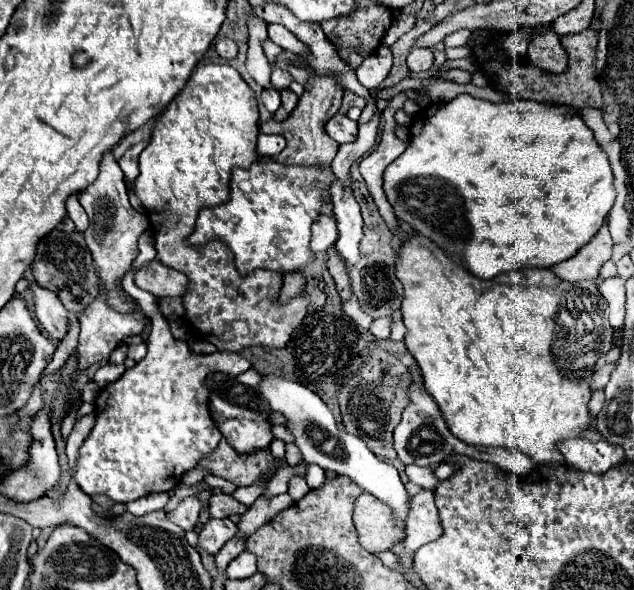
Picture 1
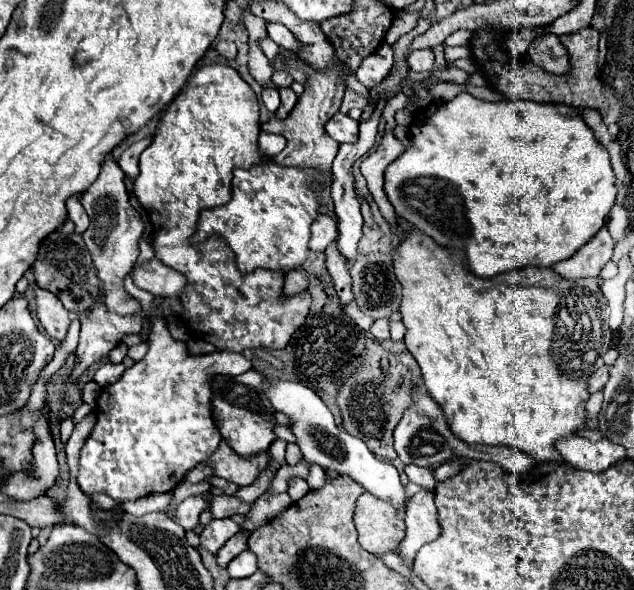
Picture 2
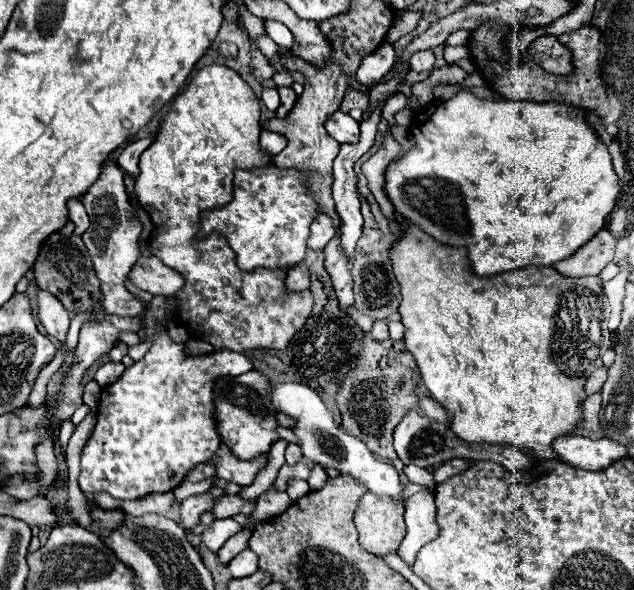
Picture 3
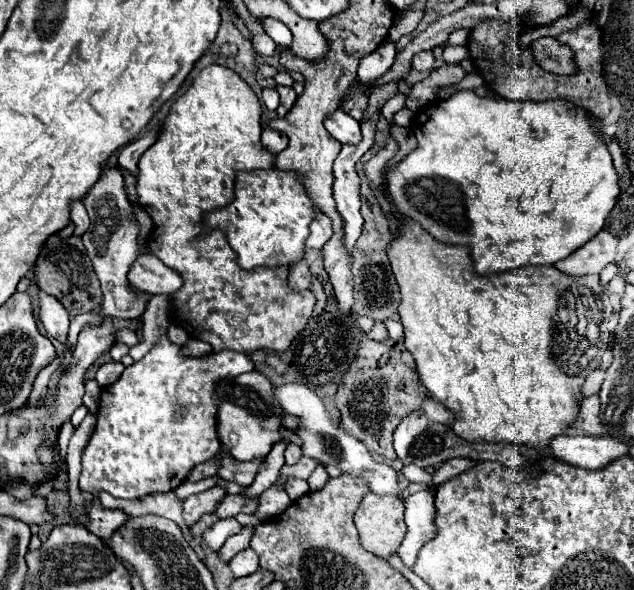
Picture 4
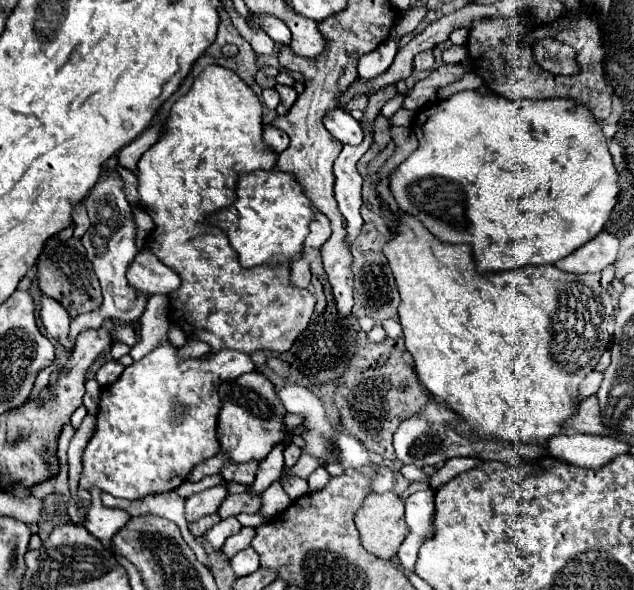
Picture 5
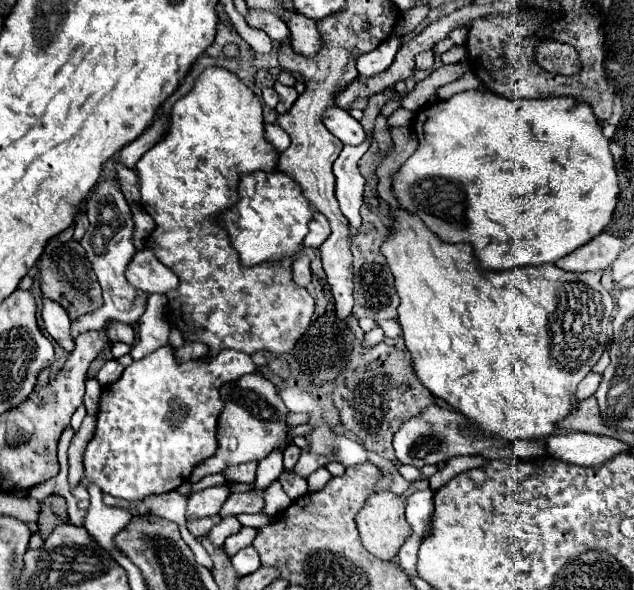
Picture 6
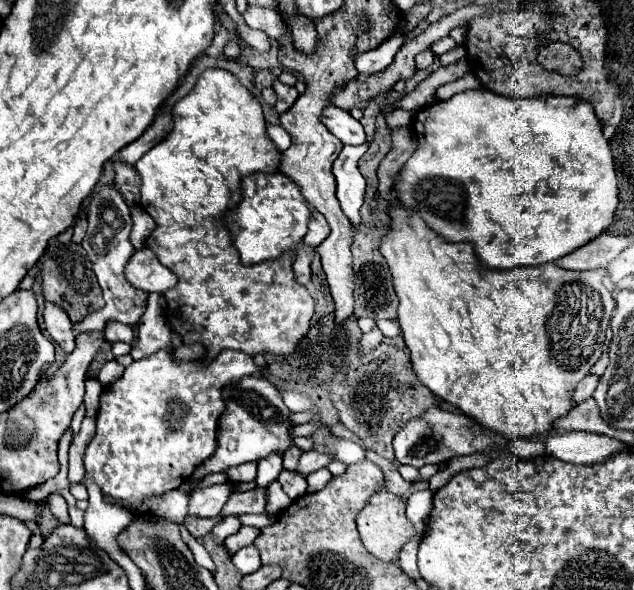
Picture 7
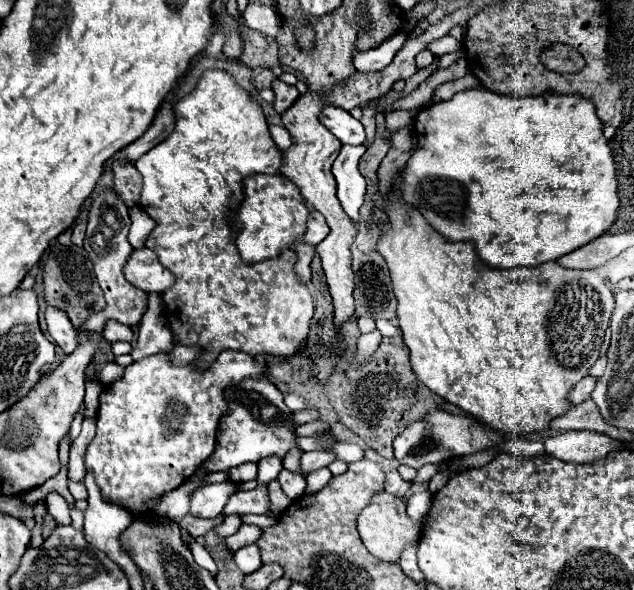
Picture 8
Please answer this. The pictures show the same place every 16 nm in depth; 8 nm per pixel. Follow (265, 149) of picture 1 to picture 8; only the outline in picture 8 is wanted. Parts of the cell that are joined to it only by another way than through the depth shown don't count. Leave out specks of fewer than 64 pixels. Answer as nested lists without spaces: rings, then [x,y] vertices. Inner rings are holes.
[[[270,124],[268,130],[270,130],[270,136],[272,136],[272,140],[274,140],[274,144],[278,146],[280,152],[290,148],[290,134],[288,134],[288,130],[284,130],[282,126],[274,126],[274,124]]]

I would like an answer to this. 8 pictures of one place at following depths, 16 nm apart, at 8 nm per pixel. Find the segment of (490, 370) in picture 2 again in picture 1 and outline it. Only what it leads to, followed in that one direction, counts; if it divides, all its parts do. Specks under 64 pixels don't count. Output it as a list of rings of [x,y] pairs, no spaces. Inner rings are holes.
[[[414,234],[412,240],[406,240],[396,256],[396,276],[404,284],[404,300],[402,300],[402,320],[408,328],[406,332],[406,348],[414,356],[420,366],[424,388],[438,404],[448,430],[462,442],[470,446],[486,446],[486,448],[508,448],[512,452],[520,452],[532,458],[540,466],[548,464],[564,464],[564,456],[558,450],[558,444],[568,438],[582,438],[584,432],[590,430],[592,414],[588,402],[592,398],[590,380],[594,374],[594,366],[602,366],[606,354],[614,344],[614,330],[608,324],[608,304],[596,288],[594,280],[582,280],[578,284],[558,280],[548,268],[524,268],[508,274],[500,274],[494,280],[480,280],[472,276],[464,266],[450,260],[444,250],[440,250],[428,238]]]

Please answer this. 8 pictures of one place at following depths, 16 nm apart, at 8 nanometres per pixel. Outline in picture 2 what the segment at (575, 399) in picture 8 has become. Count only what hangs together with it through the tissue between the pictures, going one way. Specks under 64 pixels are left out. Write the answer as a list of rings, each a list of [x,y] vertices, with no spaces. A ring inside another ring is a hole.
[[[602,366],[598,368],[592,376],[590,376],[590,384],[588,384],[588,390],[590,392],[596,392],[596,390],[602,390],[604,384],[608,382],[608,372],[610,372],[612,366]]]

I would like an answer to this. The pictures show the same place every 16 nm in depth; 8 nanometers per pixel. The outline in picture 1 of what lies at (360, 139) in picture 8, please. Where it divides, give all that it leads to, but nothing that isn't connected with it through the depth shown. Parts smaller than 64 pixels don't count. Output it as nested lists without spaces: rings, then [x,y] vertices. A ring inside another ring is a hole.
[[[334,114],[328,124],[326,124],[326,132],[332,140],[336,140],[338,144],[344,142],[354,142],[356,134],[358,134],[358,124],[342,114]]]

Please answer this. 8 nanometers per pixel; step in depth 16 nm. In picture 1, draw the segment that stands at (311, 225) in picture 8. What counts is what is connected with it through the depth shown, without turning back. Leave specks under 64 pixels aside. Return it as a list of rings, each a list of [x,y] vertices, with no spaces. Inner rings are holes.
[[[320,214],[316,218],[316,222],[312,224],[312,240],[310,240],[310,248],[312,252],[326,252],[338,238],[338,228],[332,216],[324,216]]]

